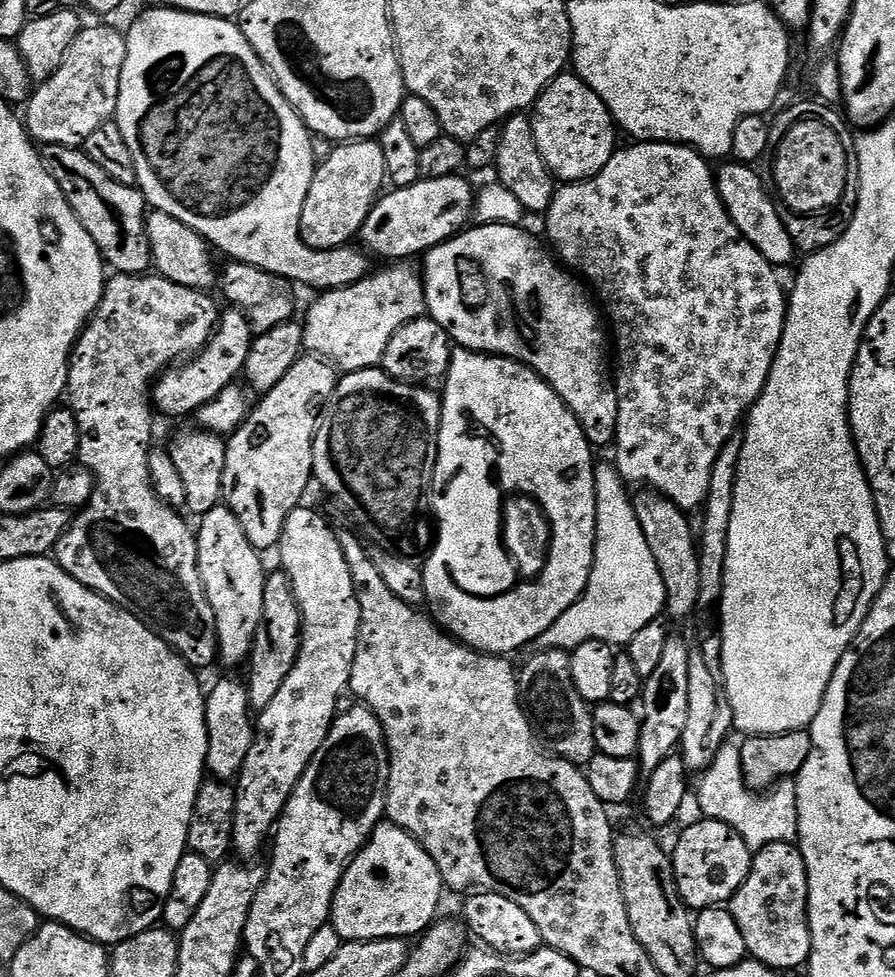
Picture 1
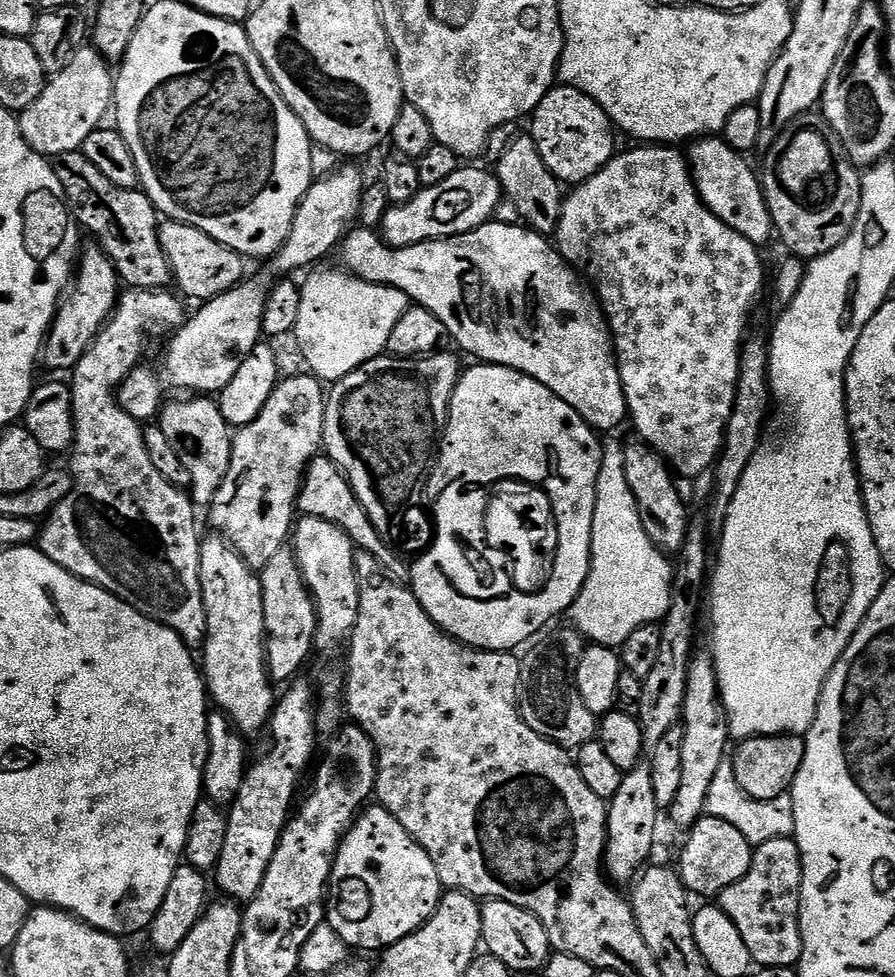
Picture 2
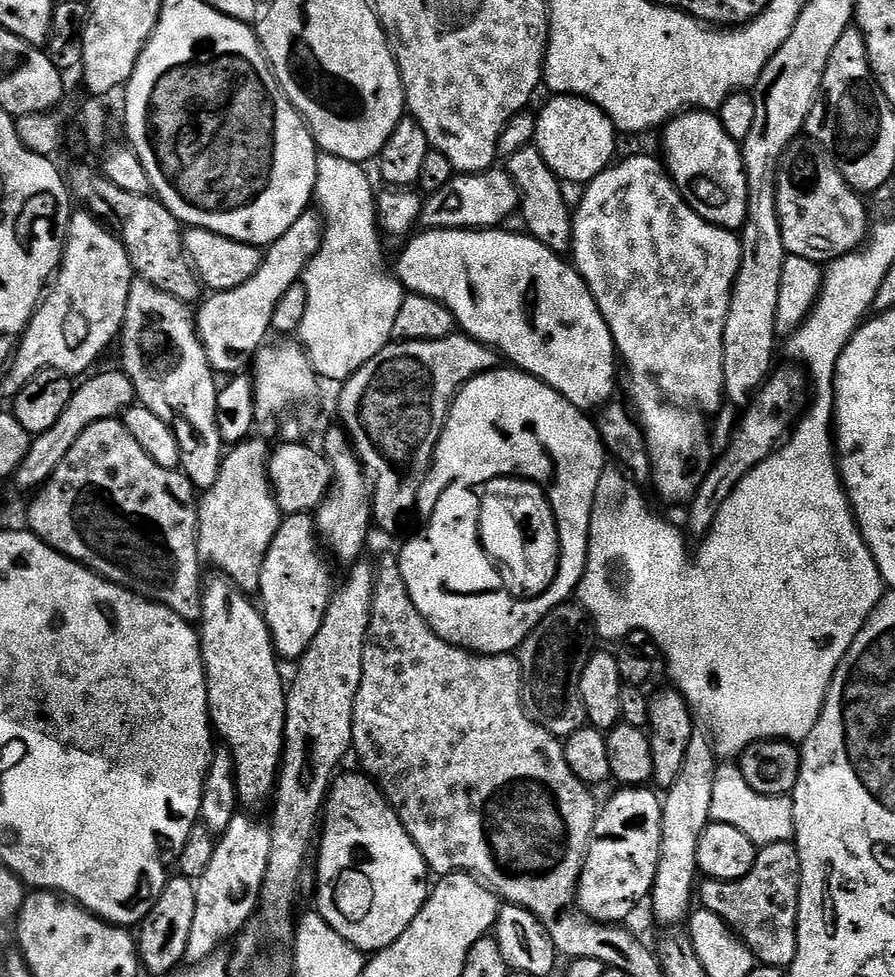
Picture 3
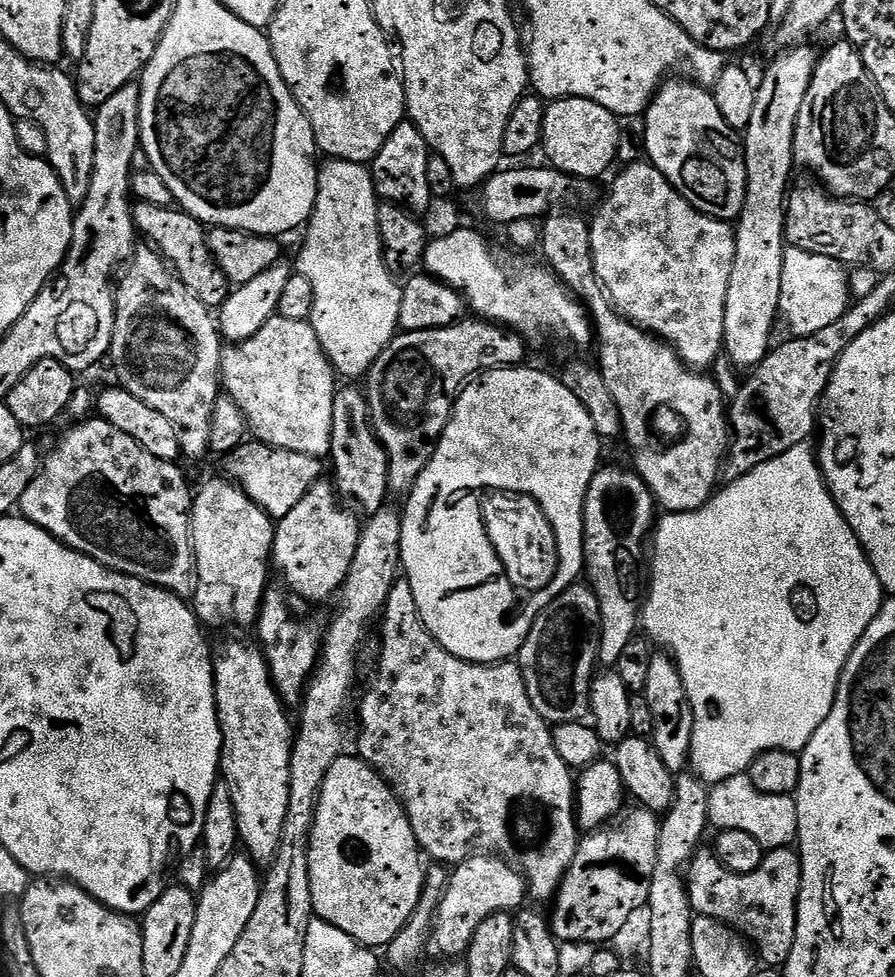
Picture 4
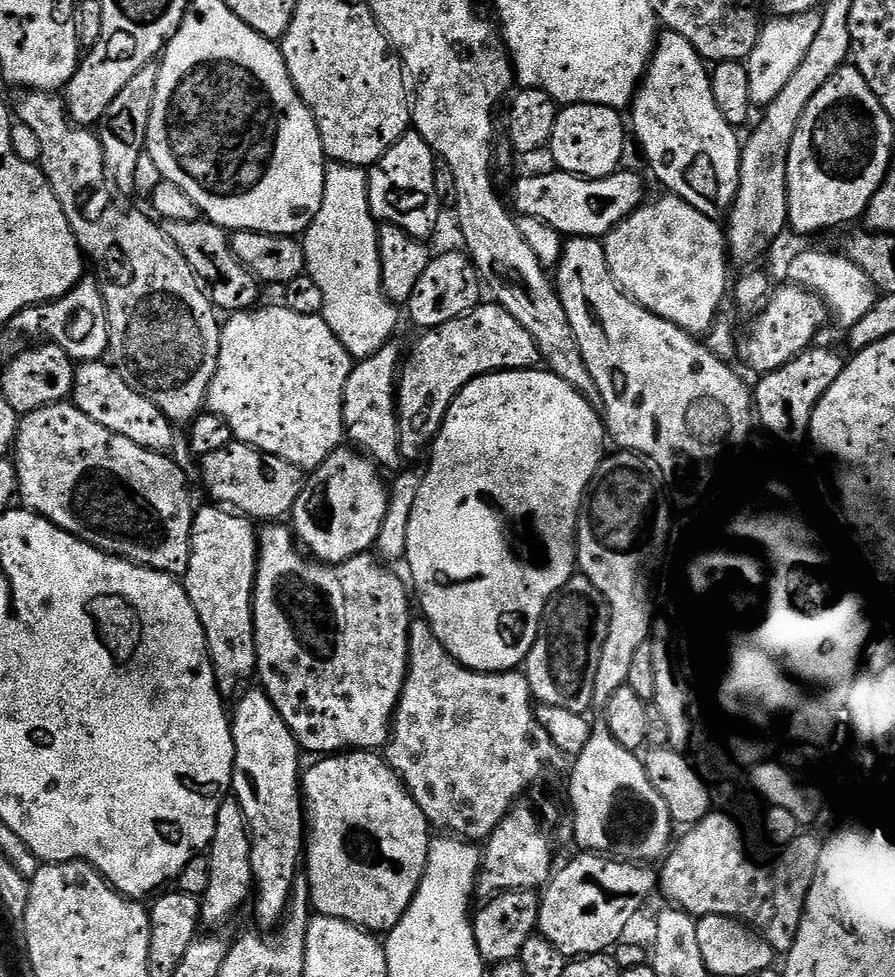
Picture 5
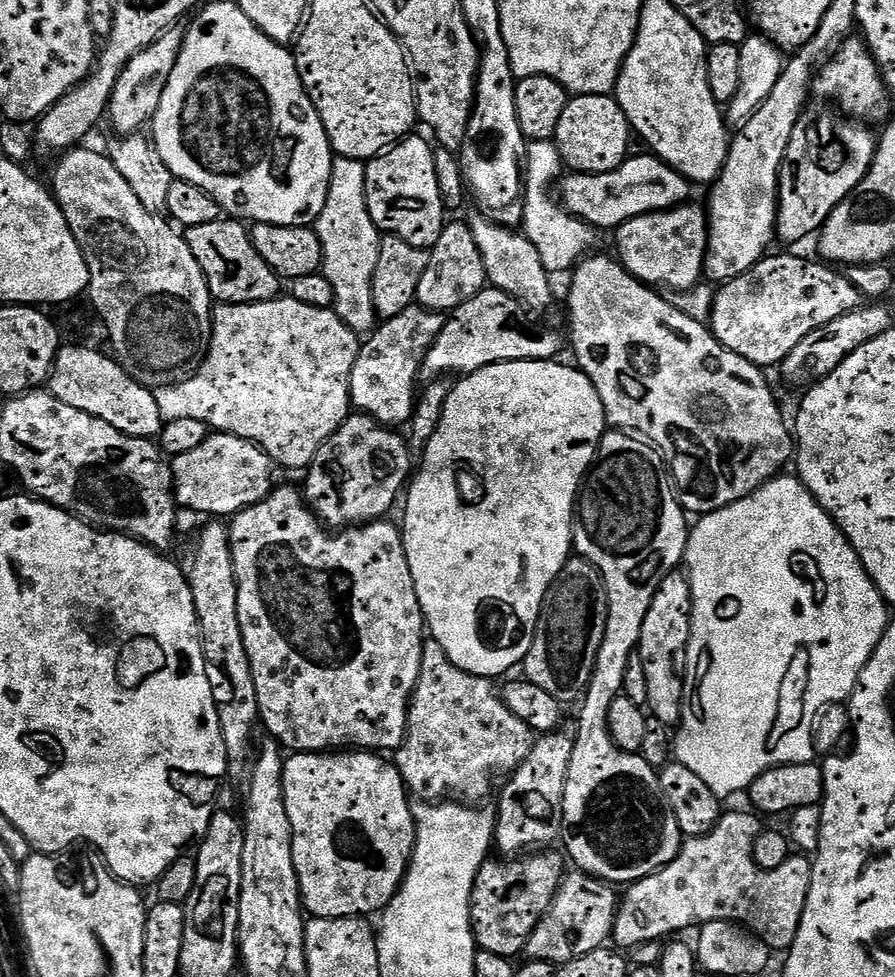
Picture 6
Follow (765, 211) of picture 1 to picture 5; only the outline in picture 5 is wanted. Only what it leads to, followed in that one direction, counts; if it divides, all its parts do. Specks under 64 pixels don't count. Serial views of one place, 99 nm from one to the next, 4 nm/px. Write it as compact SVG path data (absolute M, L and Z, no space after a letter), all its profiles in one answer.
M669 30L659 33L656 47L630 105L631 112L631 131L632 128L636 131L653 174L673 192L673 197L685 200L701 216L716 218L719 212L727 213L740 185L742 140L736 137L737 129L728 123L714 102L712 78L705 60L686 38L682 38L682 34Z

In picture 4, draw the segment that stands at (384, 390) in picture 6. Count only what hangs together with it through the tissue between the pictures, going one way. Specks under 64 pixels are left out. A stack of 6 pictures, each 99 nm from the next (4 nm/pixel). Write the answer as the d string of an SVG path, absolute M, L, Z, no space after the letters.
M341 387L337 391L334 402L331 460L336 467L334 487L345 501L353 500L348 502L364 514L371 514L385 507L387 500L384 499L390 496L388 452L376 437L376 430L372 426L372 417L368 411L368 401L361 389L359 392L356 388Z

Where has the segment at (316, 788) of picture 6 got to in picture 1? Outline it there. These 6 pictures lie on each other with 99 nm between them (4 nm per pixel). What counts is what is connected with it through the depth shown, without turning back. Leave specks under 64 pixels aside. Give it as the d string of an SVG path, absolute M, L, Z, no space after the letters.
M382 822L372 831L372 839L361 848L357 856L348 864L348 868L344 872L343 878L340 880L340 885L336 891L336 897L332 899L330 923L332 927L338 930L341 941L344 942L350 940L381 940L382 938L394 938L395 936L401 938L416 938L432 927L438 916L436 911L440 908L440 895L445 895L445 892L444 879L440 876L440 871L434 862L434 858L430 858L430 854L424 849L424 846L419 844L410 833L406 830L402 830L397 824Z

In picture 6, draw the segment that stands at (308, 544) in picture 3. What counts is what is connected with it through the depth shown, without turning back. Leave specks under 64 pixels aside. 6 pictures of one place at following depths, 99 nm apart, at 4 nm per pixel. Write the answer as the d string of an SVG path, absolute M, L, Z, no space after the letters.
M352 414L349 415L348 419L344 421L342 427L340 427L339 430L337 430L335 434L330 437L322 447L320 447L318 454L314 459L312 459L311 464L309 464L306 469L306 475L308 475L308 485L306 485L305 488L302 488L302 495L304 498L304 503L307 504L308 508L315 514L317 520L319 520L321 524L332 530L343 530L346 528L354 528L362 524L371 524L381 518L387 517L389 515L387 512L395 506L396 499L398 499L398 504L402 493L405 491L406 485L409 483L410 477L413 475L414 463L411 460L407 439L405 439L403 435L400 437L396 432L399 431L389 430L387 427L377 424L371 416Z

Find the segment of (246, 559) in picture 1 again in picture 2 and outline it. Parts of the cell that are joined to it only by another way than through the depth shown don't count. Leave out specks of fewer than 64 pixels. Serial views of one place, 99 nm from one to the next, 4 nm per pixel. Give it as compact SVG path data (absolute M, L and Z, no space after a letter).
M211 534L212 536L205 535L200 541L200 581L202 582L202 598L204 599L204 605L206 606L206 614L208 615L208 637L204 639L202 645L202 653L204 652L204 660L202 656L202 675L204 677L204 683L206 685L207 695L210 697L211 703L215 705L219 711L224 712L232 719L232 723L235 724L236 729L245 737L251 738L255 732L263 733L268 727L268 721L272 718L272 709L276 707L278 703L277 693L272 693L274 689L273 681L268 675L268 663L264 657L264 603L262 602L262 586L260 585L260 577L248 565L244 559L236 552L235 548L219 534Z

